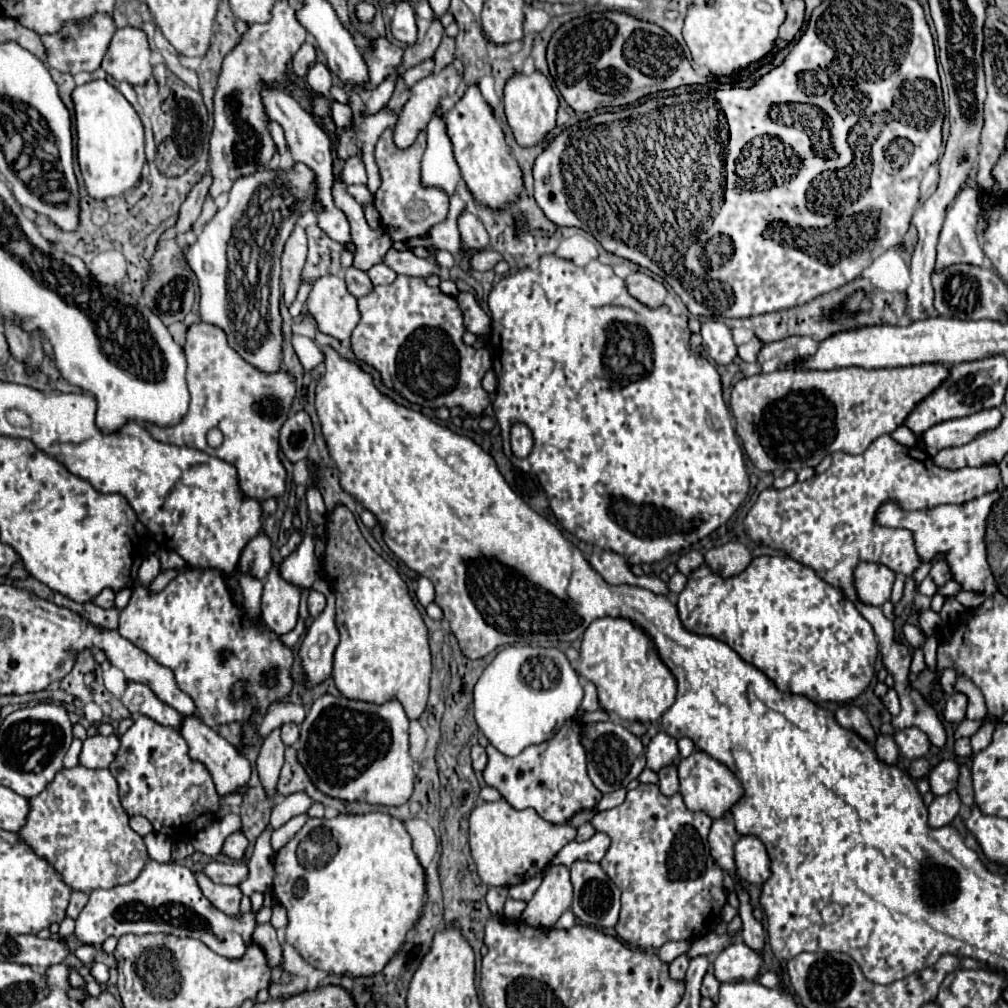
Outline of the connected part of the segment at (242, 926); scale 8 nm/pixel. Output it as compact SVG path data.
M149 860L137 880L125 886L115 886L111 890L93 890L89 894L87 906L81 910L75 920L75 936L81 944L101 946L109 936L123 934L173 934L183 938L197 938L209 946L219 956L239 960L247 952L247 946L253 942L255 914L227 916L217 910L199 890L199 884L193 872L179 864L159 864Z

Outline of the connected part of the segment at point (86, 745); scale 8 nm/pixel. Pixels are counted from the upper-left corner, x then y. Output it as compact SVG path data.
M93 736L83 742L79 764L85 768L109 768L119 750L119 738L111 736Z

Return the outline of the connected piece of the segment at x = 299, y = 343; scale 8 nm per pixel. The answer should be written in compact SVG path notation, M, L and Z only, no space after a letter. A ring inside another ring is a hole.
M293 336L293 348L297 352L299 362L303 364L303 368L307 372L311 372L313 368L317 368L319 364L323 364L323 350L309 338L305 336Z

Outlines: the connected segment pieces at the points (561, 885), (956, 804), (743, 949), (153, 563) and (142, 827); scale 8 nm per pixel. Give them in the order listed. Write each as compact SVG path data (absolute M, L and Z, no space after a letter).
M549 864L543 874L543 884L529 900L521 920L533 928L551 928L557 918L571 906L573 886L569 868L563 864Z
M951 790L945 796L937 796L933 800L933 804L929 806L929 824L933 828L941 828L941 826L951 824L953 818L957 816L959 808L961 808L961 800L955 790Z
M739 940L723 948L717 954L713 966L719 982L755 980L763 968L763 956L761 952L751 950L743 940Z
M149 556L139 568L139 584L151 584L155 576L161 572L161 562L157 556Z
M133 816L133 818L131 818L131 828L133 828L139 836L147 836L147 834L153 830L151 822L149 822L147 818L143 818L143 816Z

